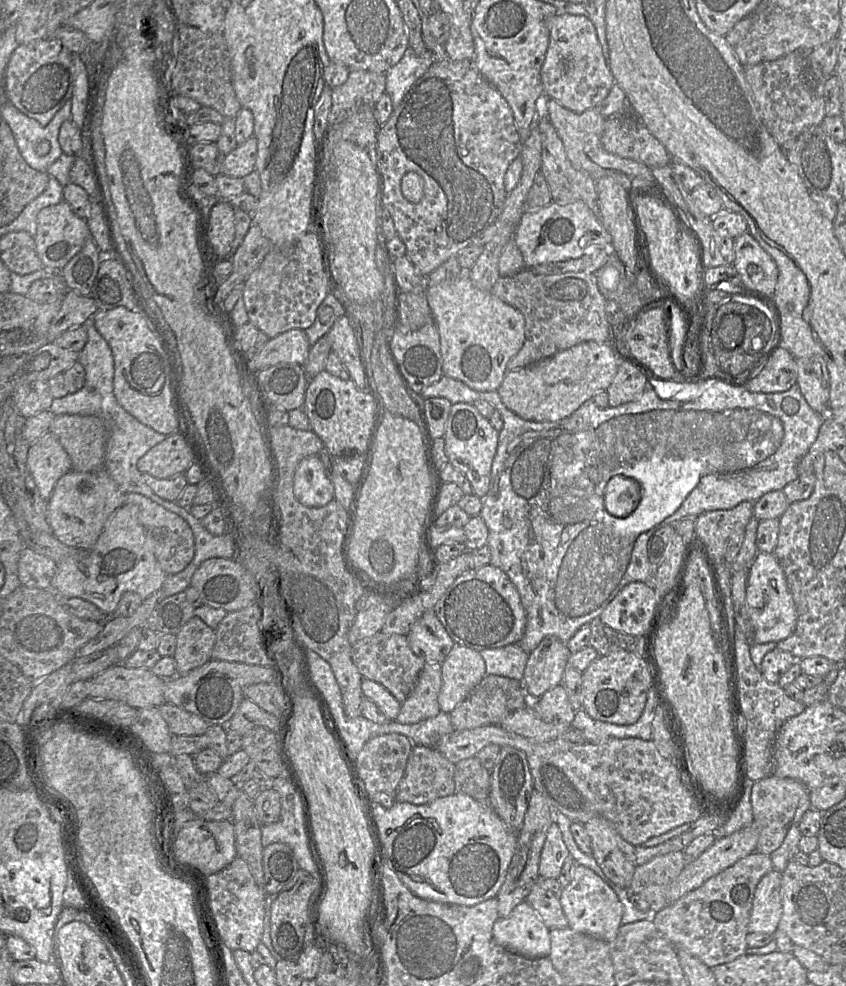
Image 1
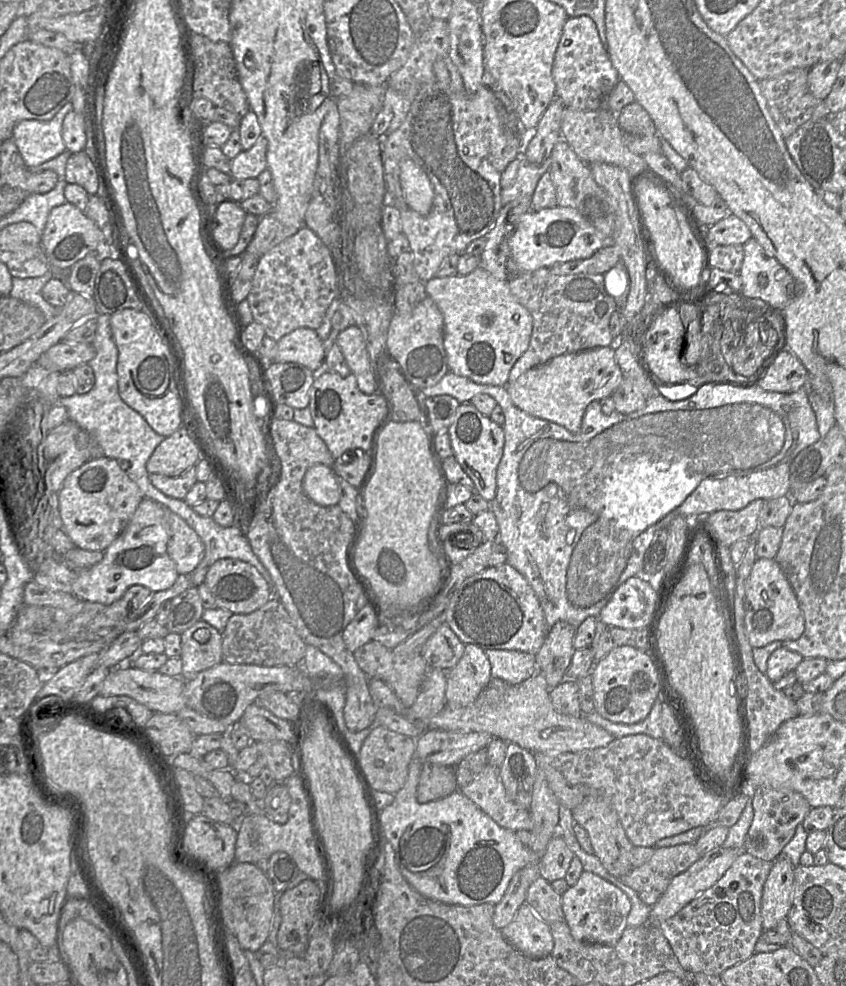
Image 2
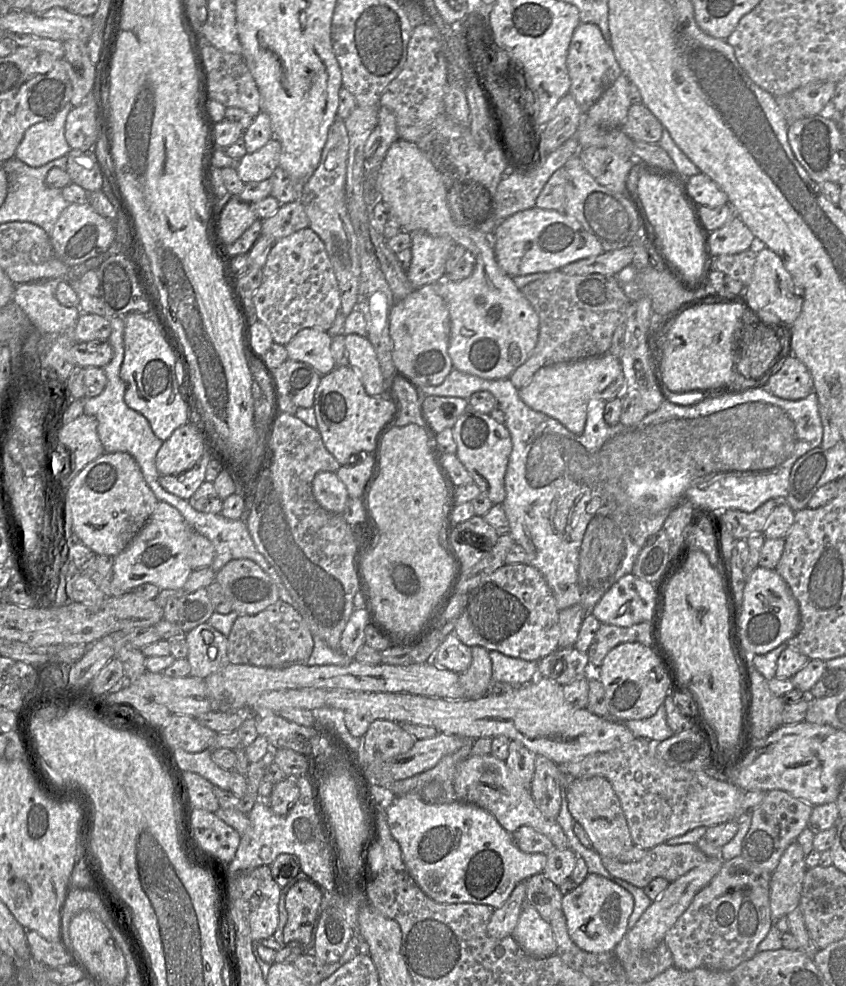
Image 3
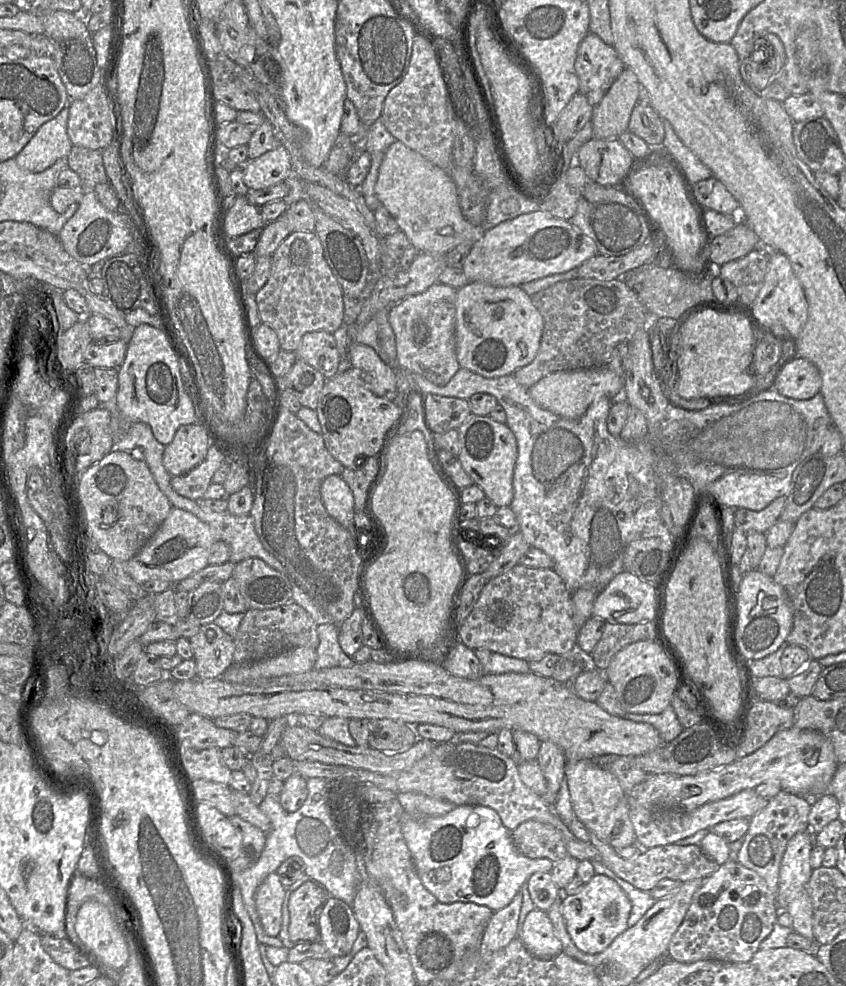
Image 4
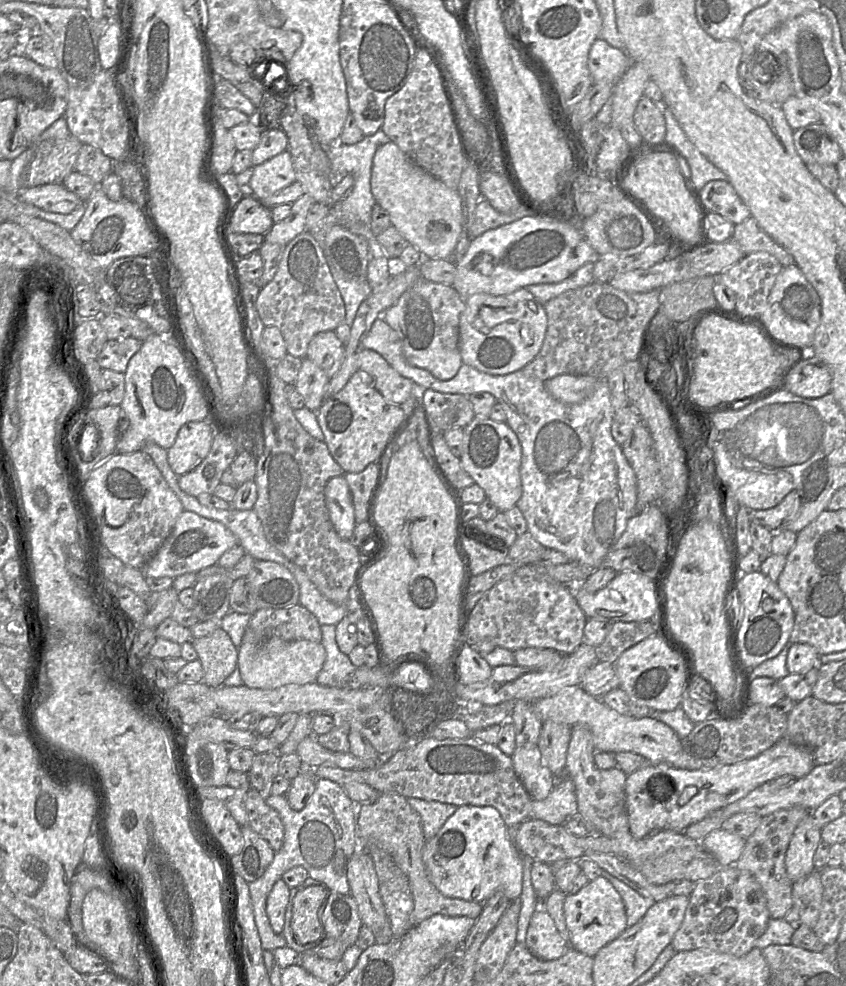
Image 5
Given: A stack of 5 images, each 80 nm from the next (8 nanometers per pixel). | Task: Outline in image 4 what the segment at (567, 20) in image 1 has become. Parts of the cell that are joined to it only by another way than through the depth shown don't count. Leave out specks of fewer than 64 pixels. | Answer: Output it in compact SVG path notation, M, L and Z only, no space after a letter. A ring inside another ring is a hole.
M592 32L580 43L574 66L579 80L578 93L585 95L592 106L601 101L625 69L616 49Z

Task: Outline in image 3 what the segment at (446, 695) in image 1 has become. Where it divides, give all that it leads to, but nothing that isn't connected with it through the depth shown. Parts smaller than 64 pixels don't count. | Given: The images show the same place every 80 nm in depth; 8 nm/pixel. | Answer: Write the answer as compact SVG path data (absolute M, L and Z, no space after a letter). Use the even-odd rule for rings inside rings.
M471 646L472 662L460 675L459 682L463 697L473 699L486 694L492 682L492 661L489 650L482 646Z

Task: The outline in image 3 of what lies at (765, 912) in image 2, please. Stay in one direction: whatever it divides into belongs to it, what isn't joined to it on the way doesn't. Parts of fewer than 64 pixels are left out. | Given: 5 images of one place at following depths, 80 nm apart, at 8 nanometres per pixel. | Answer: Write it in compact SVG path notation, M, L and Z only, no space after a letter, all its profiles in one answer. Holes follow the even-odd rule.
M797 841L783 852L770 877L770 910L774 921L789 914L799 905L807 866L805 855Z

